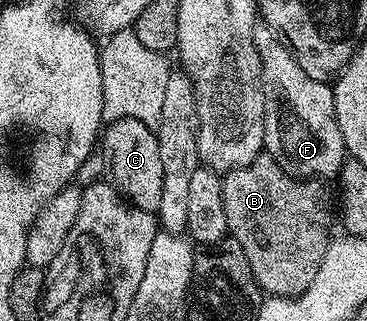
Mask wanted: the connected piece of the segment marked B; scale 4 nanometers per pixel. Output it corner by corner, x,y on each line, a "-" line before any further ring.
265,154
248,162
248,166
234,168
222,176
229,239
240,242
258,287
267,297
300,295
312,278
316,278
316,270
320,270
320,262
332,239
330,223
336,220
335,213
330,213
330,196
322,184
325,183
318,178
299,180
297,176
290,176
272,157

